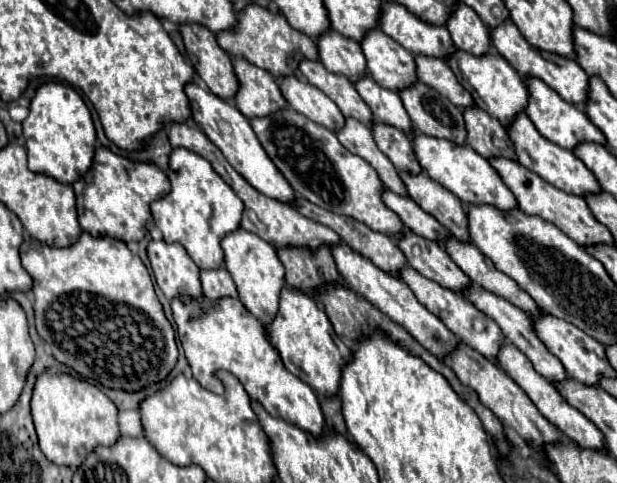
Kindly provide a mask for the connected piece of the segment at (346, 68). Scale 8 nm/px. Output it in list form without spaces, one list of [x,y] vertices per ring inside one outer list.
[[[329,31],[327,35],[317,39],[319,59],[331,73],[341,73],[349,77],[349,81],[357,81],[361,73],[369,73],[365,69],[365,55],[361,53],[361,45],[357,41],[345,39],[337,31]]]

